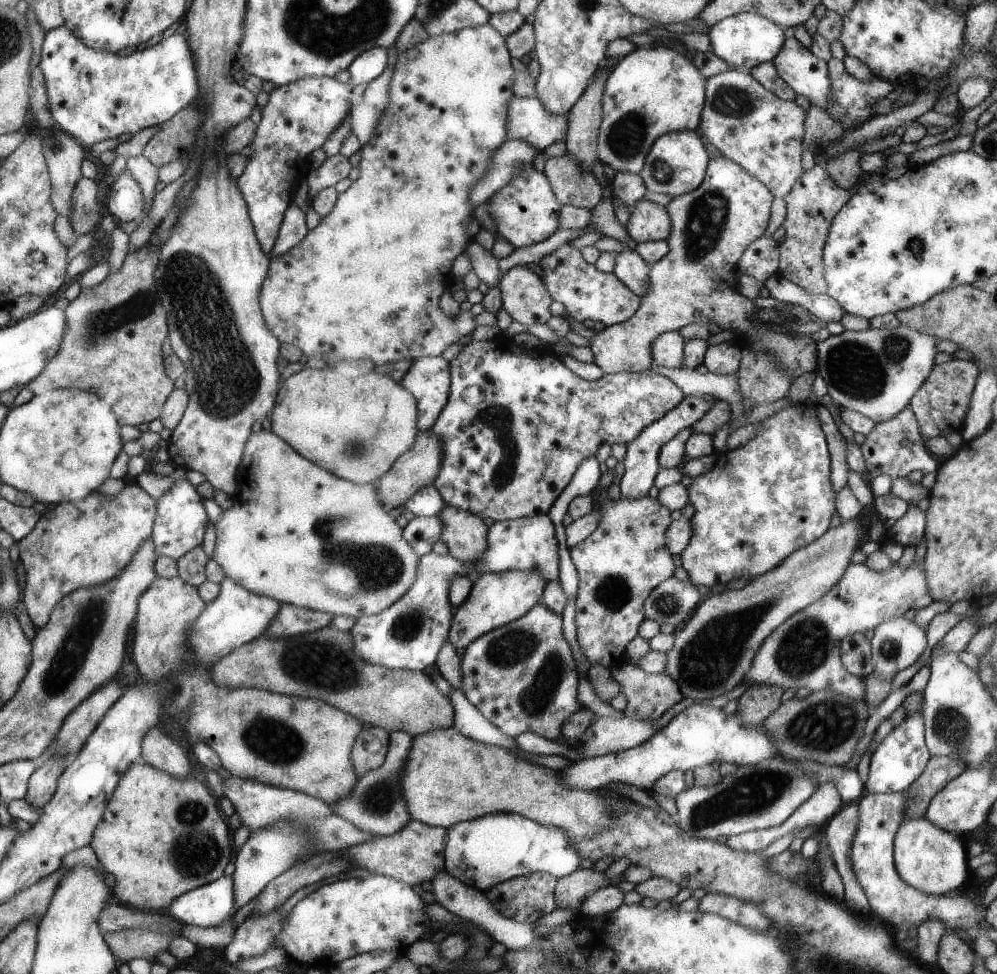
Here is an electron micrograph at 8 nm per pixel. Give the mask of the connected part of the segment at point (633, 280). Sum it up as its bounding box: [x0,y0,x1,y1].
[614,250,649,297]

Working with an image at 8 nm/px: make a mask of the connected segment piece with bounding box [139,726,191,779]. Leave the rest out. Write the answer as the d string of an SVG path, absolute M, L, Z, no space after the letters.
M155 726L144 736L139 761L178 779L191 777L189 762L181 748Z

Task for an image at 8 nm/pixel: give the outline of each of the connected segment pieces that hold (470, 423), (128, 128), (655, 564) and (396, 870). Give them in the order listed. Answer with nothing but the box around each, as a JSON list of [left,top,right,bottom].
[[429,337,684,522],[39,25,199,147],[568,485,675,670],[341,819,445,887]]

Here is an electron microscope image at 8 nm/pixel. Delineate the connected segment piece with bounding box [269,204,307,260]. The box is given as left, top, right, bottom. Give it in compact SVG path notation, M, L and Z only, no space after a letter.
M294 204L284 212L279 228L279 237L269 256L271 260L277 255L286 253L296 242L301 240L302 236L305 236L306 231L305 212Z

